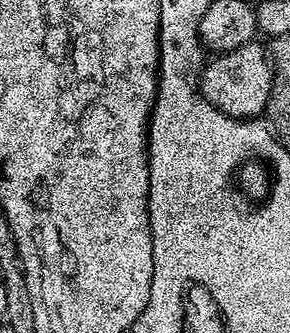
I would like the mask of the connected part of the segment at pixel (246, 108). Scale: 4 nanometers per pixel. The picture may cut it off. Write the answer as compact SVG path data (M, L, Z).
M252 41L229 53L214 56L214 61L202 68L199 82L201 96L228 117L257 119L268 110L269 97L273 93L273 66L270 54L258 43Z

